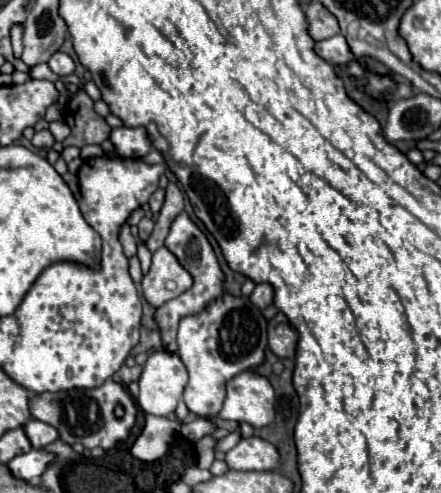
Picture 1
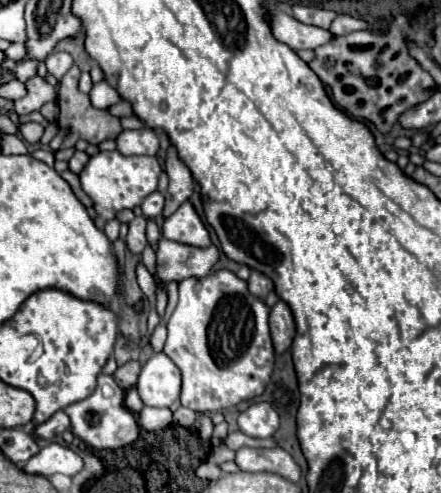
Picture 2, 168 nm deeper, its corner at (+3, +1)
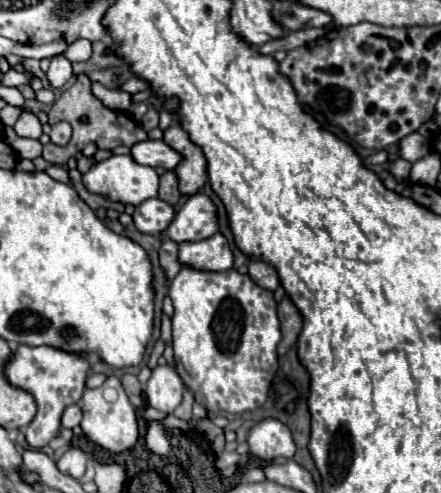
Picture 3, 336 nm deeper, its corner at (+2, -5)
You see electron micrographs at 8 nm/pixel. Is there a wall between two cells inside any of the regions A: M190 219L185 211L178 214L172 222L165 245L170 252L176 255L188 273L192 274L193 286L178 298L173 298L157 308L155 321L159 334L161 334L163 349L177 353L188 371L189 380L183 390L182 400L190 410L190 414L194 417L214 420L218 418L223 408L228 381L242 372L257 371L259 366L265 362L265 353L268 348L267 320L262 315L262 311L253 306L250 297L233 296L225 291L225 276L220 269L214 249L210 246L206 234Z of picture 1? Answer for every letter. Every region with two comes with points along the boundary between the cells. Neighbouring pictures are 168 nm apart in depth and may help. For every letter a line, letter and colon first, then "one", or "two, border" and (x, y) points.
A: two, border (225, 292), (214, 297), (198, 312), (185, 315), (177, 323), (175, 336), (177, 352)

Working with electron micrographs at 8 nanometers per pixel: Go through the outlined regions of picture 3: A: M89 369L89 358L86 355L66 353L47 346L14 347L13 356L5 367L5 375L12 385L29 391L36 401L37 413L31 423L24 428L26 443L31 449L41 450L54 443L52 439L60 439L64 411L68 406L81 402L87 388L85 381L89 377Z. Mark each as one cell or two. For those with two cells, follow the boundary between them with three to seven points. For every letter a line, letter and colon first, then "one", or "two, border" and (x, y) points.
A: one

